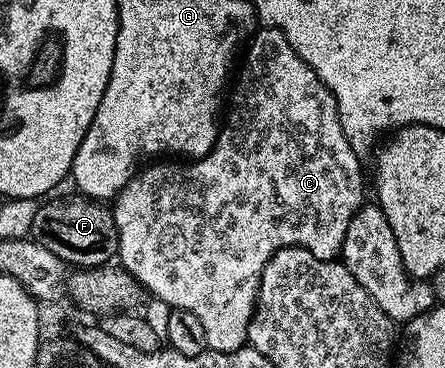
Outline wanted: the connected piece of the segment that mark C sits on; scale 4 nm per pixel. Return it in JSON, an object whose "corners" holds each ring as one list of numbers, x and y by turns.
{"corners":[[261,27,247,41,243,56,244,65,240,68,240,81,237,82,236,89,234,89,235,84,231,89,232,109,229,112,227,109,226,123,221,127,215,146,205,156,185,163,188,164,185,168,179,168,176,164,152,164,149,168,141,167,128,179,126,186,116,195,111,205,112,217,116,223,114,248,118,253,119,267,129,272,149,297,168,303,171,309,181,308,190,310,190,314,195,314,206,330,209,349,224,352,236,351,248,344,248,324,252,320,252,312,256,308,256,296,260,292,260,275,272,255,284,247,300,247,314,254,316,258,336,260,340,255,342,242,346,238,347,226,366,200,364,176,360,173,361,157,352,149,342,130,336,99,318,78,316,71,306,62,302,62,294,46,286,42,286,38,277,28]]}

